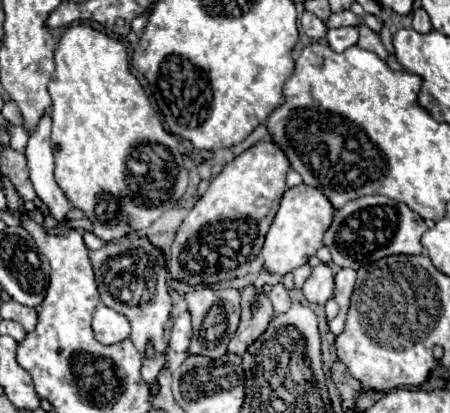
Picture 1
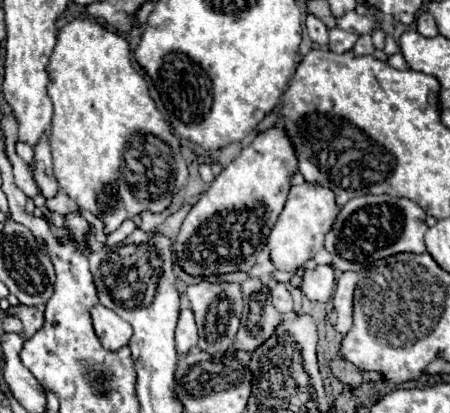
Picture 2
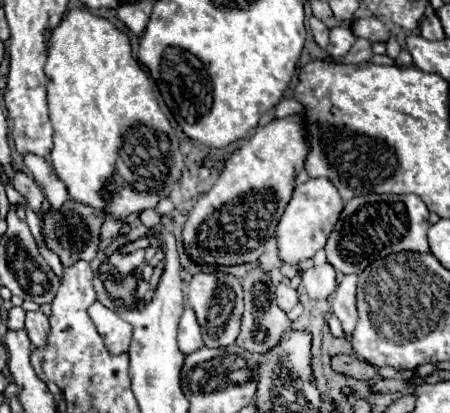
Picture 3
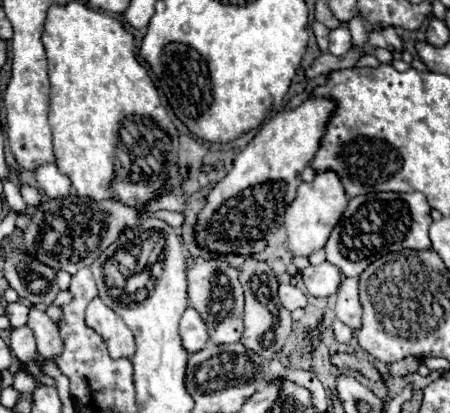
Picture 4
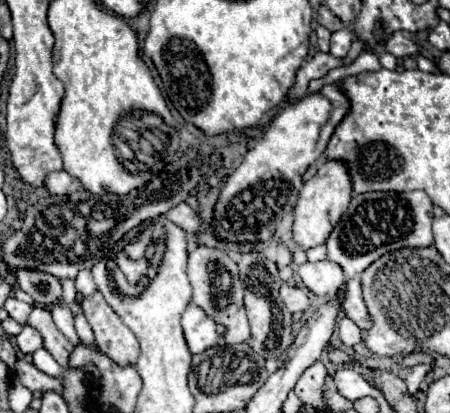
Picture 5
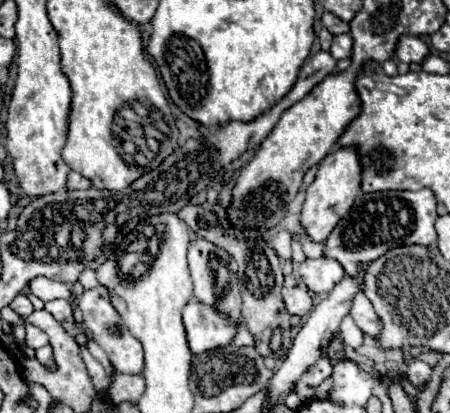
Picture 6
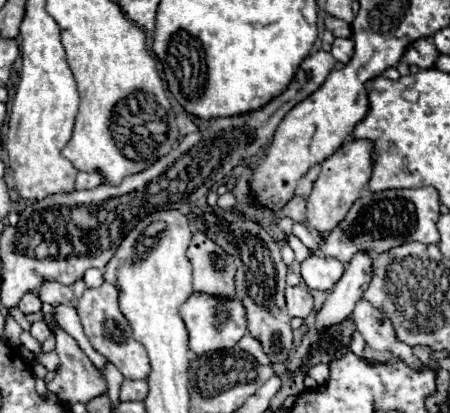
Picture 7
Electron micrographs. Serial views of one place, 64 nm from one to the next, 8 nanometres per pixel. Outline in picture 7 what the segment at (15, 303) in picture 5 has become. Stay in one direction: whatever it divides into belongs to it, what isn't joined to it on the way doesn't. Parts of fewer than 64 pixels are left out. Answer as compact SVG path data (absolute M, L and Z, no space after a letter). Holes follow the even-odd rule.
M28 292L20 298L18 302L18 310L24 312L24 314L32 314L32 312L38 312L40 310L40 298L34 294L34 292Z

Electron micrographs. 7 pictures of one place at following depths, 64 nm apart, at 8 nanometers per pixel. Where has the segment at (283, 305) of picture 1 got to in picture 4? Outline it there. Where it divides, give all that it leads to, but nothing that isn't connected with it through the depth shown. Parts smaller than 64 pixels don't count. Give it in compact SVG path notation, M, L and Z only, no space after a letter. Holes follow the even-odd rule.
M282 284L280 286L280 302L284 304L286 310L296 310L296 308L304 308L306 306L306 294L302 290L298 290L296 286L290 284Z

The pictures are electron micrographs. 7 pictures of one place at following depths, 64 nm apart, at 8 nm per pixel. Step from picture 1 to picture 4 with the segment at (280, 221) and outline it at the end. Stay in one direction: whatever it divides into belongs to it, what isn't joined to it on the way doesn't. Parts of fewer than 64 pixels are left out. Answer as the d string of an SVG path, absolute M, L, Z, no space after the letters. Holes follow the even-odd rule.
M334 172L316 174L312 182L302 182L298 186L294 202L286 208L284 214L284 228L286 228L286 244L292 256L310 256L312 252L320 250L336 222L340 220L348 198L344 196L344 188L340 188L340 178Z

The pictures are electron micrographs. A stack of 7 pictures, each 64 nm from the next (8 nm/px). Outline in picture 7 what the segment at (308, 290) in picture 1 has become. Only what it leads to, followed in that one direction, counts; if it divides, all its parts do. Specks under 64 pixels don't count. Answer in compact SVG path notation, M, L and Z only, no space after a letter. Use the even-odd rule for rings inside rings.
M308 256L302 264L302 278L308 288L312 290L324 290L330 292L334 284L340 280L344 274L344 264L332 258L322 258L322 256Z

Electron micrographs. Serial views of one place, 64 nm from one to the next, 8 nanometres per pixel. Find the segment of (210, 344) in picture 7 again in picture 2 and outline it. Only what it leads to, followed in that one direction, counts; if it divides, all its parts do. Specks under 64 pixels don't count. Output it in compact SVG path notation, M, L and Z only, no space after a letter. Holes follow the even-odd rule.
M184 308L176 324L176 350L180 354L186 354L190 348L196 346L196 340L198 340L198 332L196 332L192 310Z

